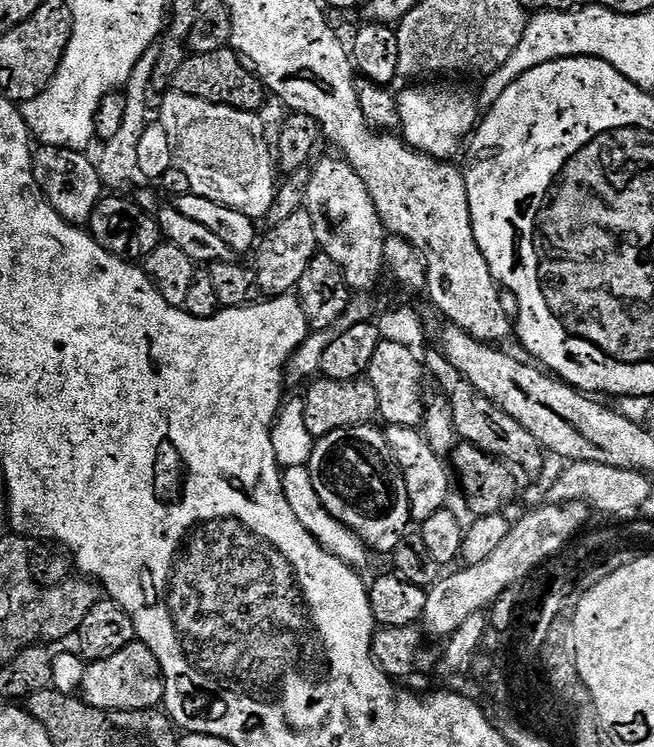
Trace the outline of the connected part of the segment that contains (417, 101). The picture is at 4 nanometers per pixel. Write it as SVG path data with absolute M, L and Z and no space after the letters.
M424 84L421 88L408 88L398 98L398 124L404 127L402 136L409 145L415 146L417 151L426 156L433 156L435 160L451 161L465 147L466 141L478 127L482 116L482 108L476 105L476 100L464 88L456 84Z

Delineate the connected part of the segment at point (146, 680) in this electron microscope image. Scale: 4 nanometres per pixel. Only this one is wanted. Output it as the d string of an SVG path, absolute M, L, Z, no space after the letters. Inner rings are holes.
M133 642L127 644L118 654L105 660L94 660L84 672L85 704L101 708L107 712L137 712L147 708L159 709L164 700L165 677L162 675L160 661L150 651L147 644Z

